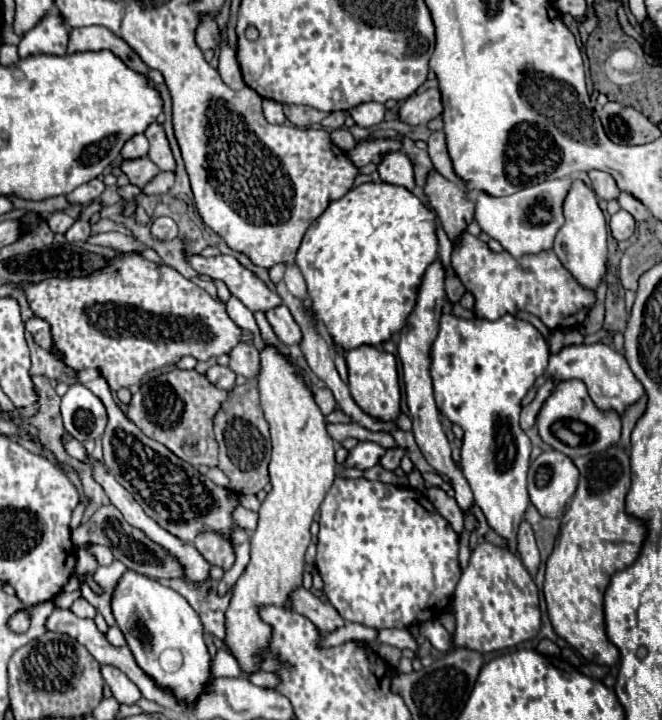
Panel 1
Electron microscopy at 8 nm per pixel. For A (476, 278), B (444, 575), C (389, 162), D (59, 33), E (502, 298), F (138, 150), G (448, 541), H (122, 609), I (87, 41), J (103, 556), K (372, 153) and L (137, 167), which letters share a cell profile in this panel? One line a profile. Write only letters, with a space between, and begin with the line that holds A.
A E
B G
C
D
F
H
I
J
K
L

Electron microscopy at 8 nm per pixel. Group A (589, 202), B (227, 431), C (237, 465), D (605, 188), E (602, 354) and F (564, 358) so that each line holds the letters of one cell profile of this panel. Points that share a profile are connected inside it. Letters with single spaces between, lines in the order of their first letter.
A
B C
D
E F

